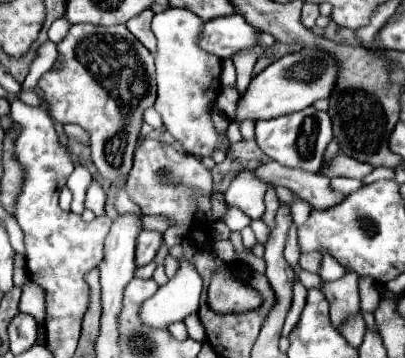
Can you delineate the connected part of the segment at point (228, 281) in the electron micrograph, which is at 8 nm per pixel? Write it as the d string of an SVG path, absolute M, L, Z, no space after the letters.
M217 273L211 279L207 295L215 313L239 313L261 305L261 295L229 273Z

